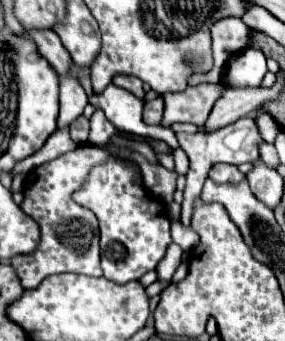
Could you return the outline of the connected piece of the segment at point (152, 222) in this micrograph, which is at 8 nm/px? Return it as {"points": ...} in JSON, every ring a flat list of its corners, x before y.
{"points":[[115,157,95,165,85,183,73,193,73,201,81,207,89,207,99,219,101,267,109,281,121,285,141,279,165,257,165,251,173,241,167,209,165,203,145,189,139,167]]}

